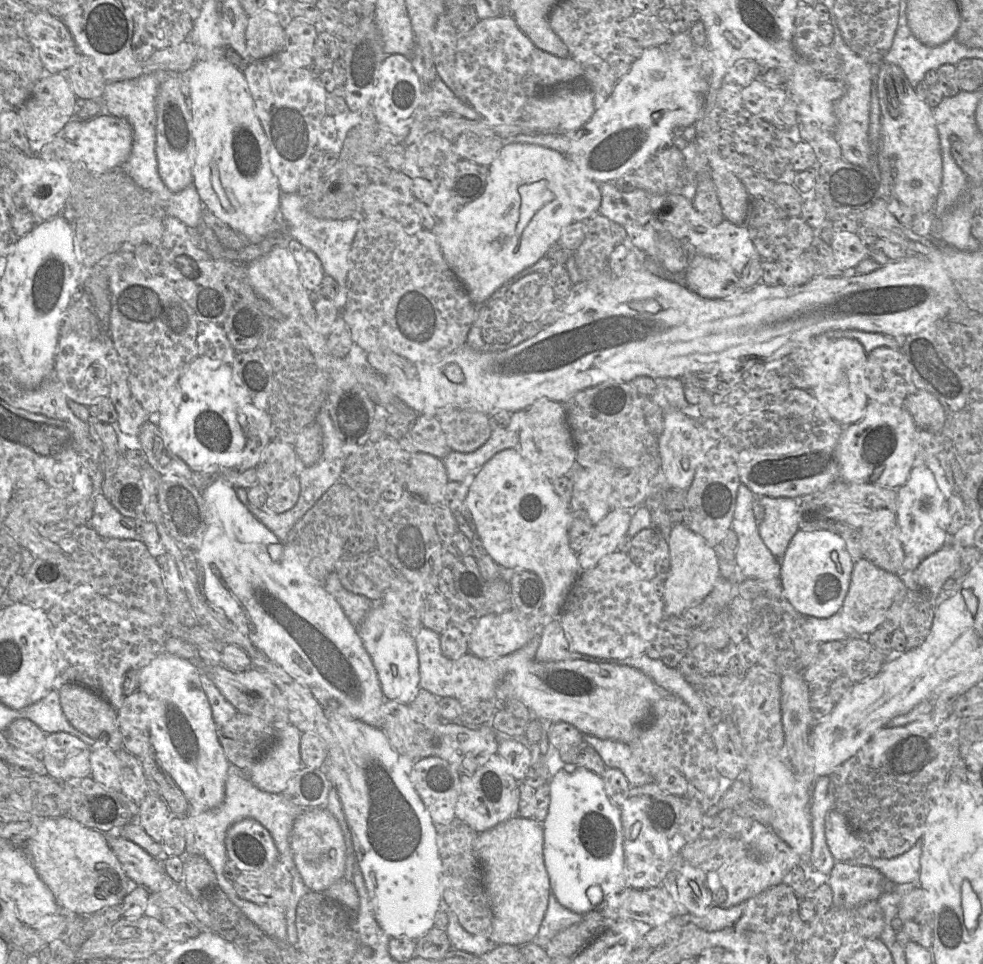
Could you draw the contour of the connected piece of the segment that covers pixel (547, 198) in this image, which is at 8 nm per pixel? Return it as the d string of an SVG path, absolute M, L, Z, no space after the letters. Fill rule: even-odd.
M512 143L505 145L489 166L489 176L483 193L474 201L459 208L456 215L451 220L437 221L432 232L437 238L447 264L466 289L472 302L476 306L480 306L487 303L493 293L505 282L509 281L522 270L535 264L542 257L546 256L549 247L551 247L555 242L558 242L564 228L578 221L587 221L596 215L599 212L601 200L602 196L599 184L586 177L565 154L541 145Z

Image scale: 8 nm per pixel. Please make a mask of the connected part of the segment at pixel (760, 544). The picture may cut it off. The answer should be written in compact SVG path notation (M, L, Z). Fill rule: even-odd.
M740 484L731 523L731 529L738 537L734 563L744 578L778 579L780 560L772 555L759 535L759 522L753 512L755 497L745 484Z

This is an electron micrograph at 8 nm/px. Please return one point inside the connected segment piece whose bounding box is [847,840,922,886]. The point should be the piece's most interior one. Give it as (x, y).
(903, 869)

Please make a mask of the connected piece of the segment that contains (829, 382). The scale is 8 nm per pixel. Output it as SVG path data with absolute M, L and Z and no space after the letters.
M816 336L814 343L814 367L818 369L818 384L810 391L825 407L831 417L842 426L859 422L869 404L866 393L867 353L855 339L829 339Z

